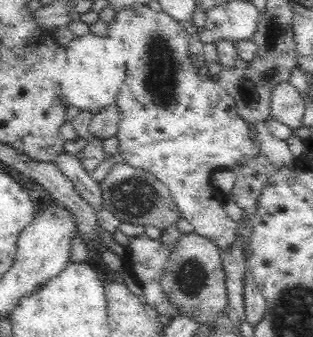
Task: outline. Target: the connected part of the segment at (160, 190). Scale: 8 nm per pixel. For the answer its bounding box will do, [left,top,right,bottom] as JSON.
[99,163,180,230]

